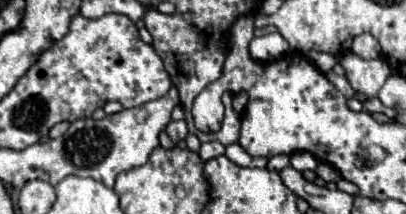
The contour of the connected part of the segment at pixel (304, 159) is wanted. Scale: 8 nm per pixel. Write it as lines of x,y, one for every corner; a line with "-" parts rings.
296,152
296,154
292,154
292,160
290,160
290,164
296,168
296,170
314,170
316,168
316,164
318,164
318,160
312,156
312,154
306,154
306,152

